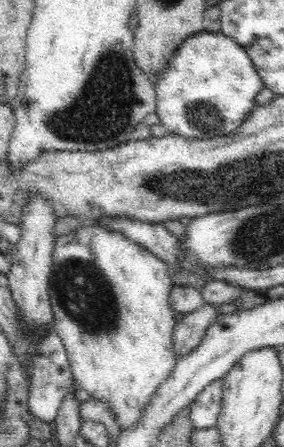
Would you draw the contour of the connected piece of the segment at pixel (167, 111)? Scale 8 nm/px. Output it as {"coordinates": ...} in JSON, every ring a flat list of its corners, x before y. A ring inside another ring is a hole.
{"coordinates":[[207,29,182,41,173,52,167,67,154,76,153,82,156,95,154,112,159,118,159,124,164,125,171,134,199,139,230,134,255,107,254,97,263,88,245,49,223,32,211,33]]}

